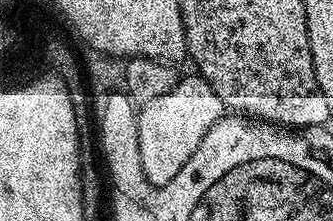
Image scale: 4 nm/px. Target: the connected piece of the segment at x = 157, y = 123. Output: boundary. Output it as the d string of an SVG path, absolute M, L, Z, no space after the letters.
M198 73L180 78L179 84L169 93L157 97L153 101L142 104L138 108L140 129L141 164L145 177L157 187L163 187L197 153L197 145L209 133L209 129L219 119L224 118L225 108L221 97L213 93L210 85Z

